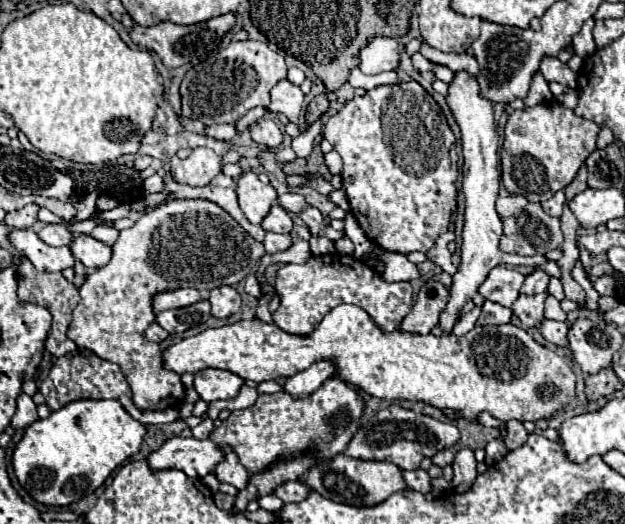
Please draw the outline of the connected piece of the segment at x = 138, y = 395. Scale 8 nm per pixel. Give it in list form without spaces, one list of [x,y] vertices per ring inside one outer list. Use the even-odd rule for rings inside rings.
[[[175,200],[175,202],[169,202],[169,204],[165,204],[165,206],[157,206],[157,208],[149,210],[149,212],[145,212],[131,228],[121,230],[117,242],[113,244],[111,262],[109,262],[107,266],[103,266],[103,268],[97,268],[93,274],[87,276],[87,280],[83,282],[83,286],[81,286],[81,290],[79,290],[79,292],[81,292],[81,300],[79,300],[77,308],[73,310],[73,322],[71,322],[71,326],[69,326],[67,336],[69,336],[79,348],[87,348],[87,350],[95,352],[99,358],[103,358],[103,360],[107,360],[107,362],[119,364],[119,368],[121,368],[123,374],[125,374],[125,380],[129,382],[129,386],[131,386],[131,390],[133,390],[133,404],[135,404],[139,410],[177,408],[177,406],[185,400],[185,386],[183,386],[183,382],[181,382],[181,376],[175,374],[173,370],[167,370],[167,368],[163,366],[163,350],[159,348],[159,344],[153,344],[153,342],[149,342],[149,340],[145,338],[147,326],[155,320],[155,312],[153,312],[153,306],[151,306],[155,294],[159,294],[159,292],[163,292],[163,290],[179,290],[179,288],[195,288],[195,290],[207,292],[207,290],[213,290],[213,288],[225,286],[225,284],[233,286],[233,284],[237,284],[239,280],[243,280],[249,272],[253,274],[253,272],[257,270],[257,262],[259,262],[259,258],[263,255],[265,255],[263,242],[257,242],[255,238],[251,238],[225,210],[221,210],[221,208],[219,208],[217,204],[213,204],[213,202],[207,202],[207,200]]]

